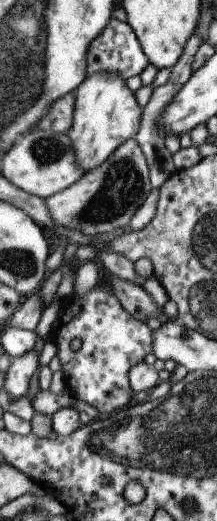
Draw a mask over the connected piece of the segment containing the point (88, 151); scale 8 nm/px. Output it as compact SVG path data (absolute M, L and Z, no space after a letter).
M92 74L77 85L73 94L72 123L66 135L71 141L74 163L83 171L90 171L101 166L122 142L133 138L140 128L142 108L118 75Z

